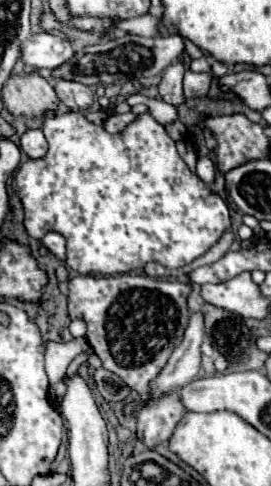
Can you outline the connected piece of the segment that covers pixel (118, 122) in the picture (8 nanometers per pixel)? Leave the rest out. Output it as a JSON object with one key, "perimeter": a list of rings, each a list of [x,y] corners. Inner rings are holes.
{"perimeter":[[[111,115],[111,117],[107,117],[103,127],[109,133],[119,133],[119,131],[123,131],[127,127],[127,119],[125,119],[125,115]]]}

